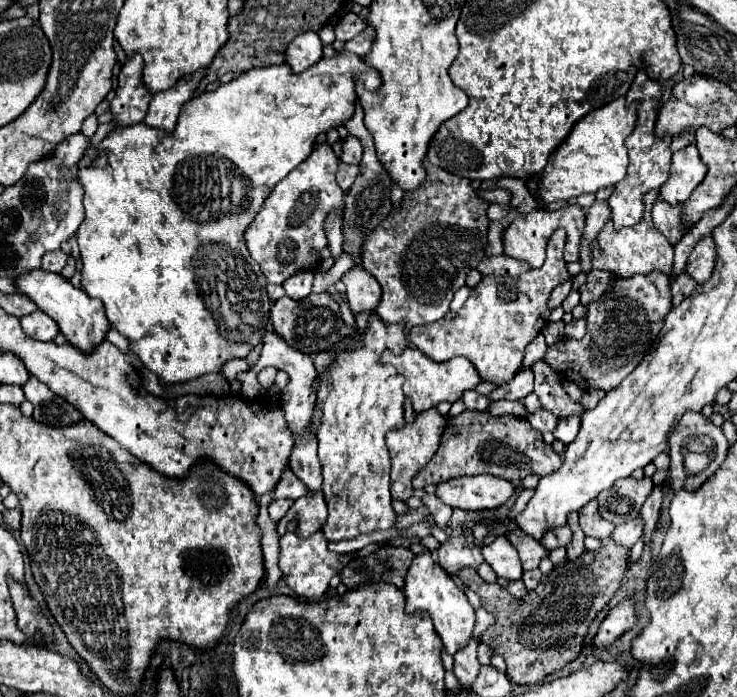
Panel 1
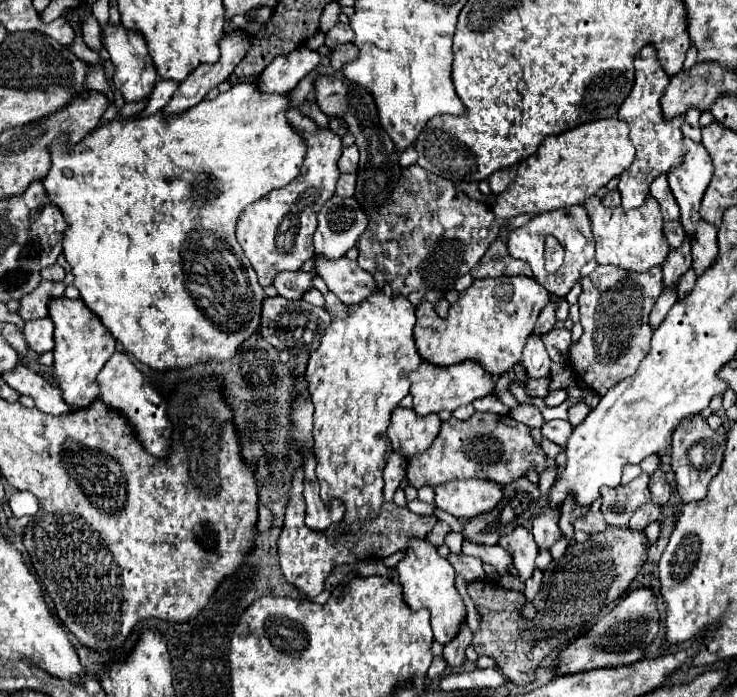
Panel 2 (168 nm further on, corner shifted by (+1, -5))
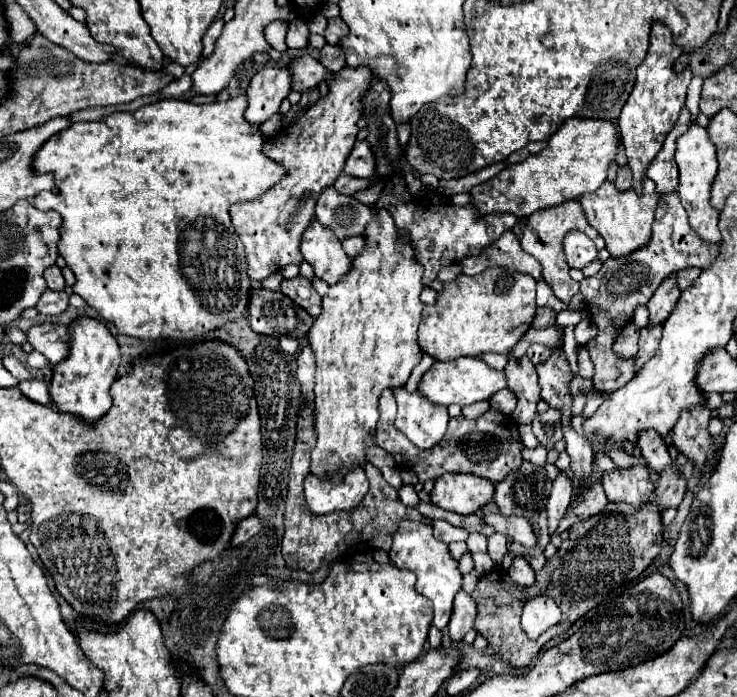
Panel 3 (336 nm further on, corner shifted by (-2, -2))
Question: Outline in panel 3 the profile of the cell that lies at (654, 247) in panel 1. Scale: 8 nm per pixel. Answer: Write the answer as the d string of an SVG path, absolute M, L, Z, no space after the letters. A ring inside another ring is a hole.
M650 178L644 180L644 194L642 196L636 196L634 190L618 192L614 182L608 182L608 180L596 192L580 196L580 204L584 208L584 214L590 222L590 226L594 226L600 232L600 236L606 242L606 250L614 258L620 258L620 256L626 256L634 250L640 250L650 242L654 210L658 208L658 202L660 202L660 196L656 194L656 186Z

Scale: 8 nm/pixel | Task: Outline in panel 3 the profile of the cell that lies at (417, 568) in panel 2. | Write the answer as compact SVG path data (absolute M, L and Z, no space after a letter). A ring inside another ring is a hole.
M402 522L400 530L394 536L394 544L390 548L390 560L394 566L404 568L404 570L412 570L416 574L416 592L430 598L434 604L434 620L432 624L438 630L444 630L450 622L452 616L452 602L456 592L460 590L460 580L462 574L458 570L458 562L450 556L448 546L440 540L436 540L432 536L432 526L430 524L422 524L422 522Z

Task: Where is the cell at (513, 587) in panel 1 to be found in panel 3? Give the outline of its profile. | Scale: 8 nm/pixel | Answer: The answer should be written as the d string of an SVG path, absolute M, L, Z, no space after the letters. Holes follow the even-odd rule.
M516 558L508 570L510 578L520 584L520 586L532 586L534 584L534 570L530 568L530 564L522 558Z

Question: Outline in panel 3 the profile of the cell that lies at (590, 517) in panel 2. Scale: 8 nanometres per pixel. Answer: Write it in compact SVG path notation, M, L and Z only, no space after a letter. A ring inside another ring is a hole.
M602 484L588 486L588 490L584 490L584 494L580 494L580 498L576 498L576 502L572 502L572 506L569 506L564 518L560 521L556 533L561 534L576 522L588 520L588 518L604 512L606 504L608 504L608 498L604 494Z

